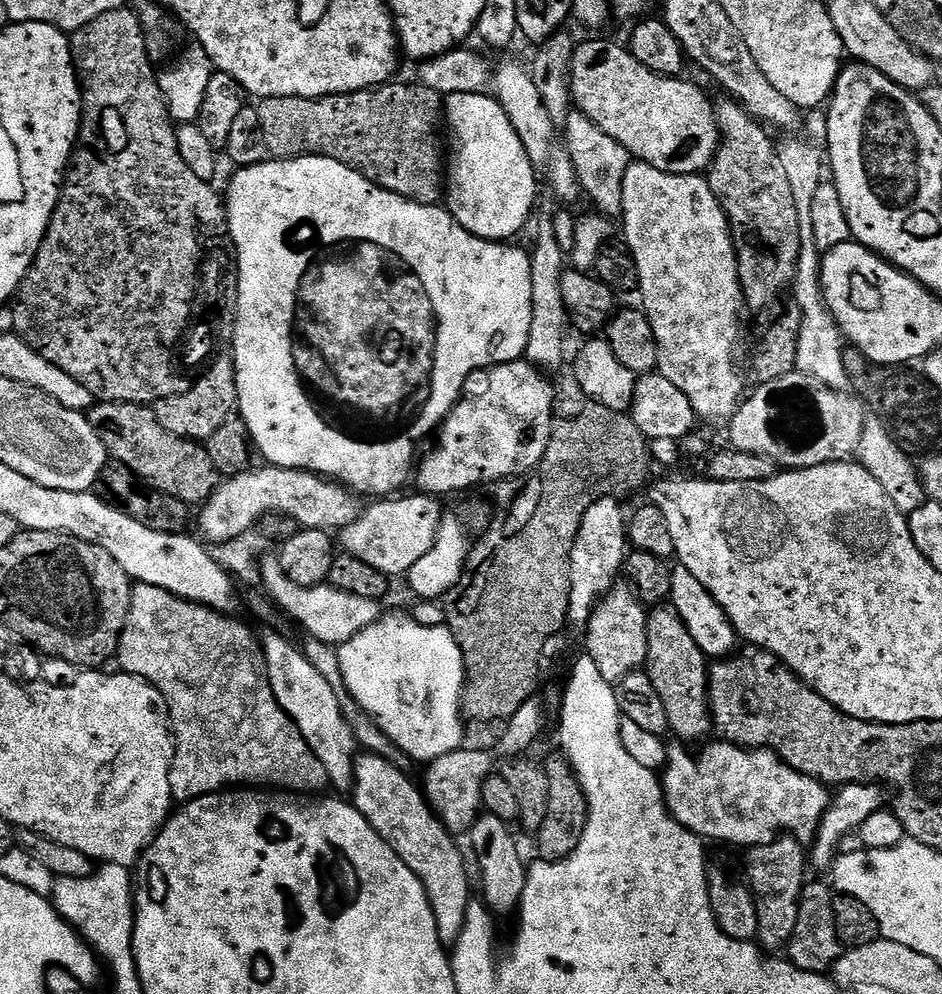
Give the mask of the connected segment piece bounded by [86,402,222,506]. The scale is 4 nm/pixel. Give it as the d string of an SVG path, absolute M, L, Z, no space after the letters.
M96 402L88 409L86 415L90 426L94 426L102 446L108 451L109 457L130 466L134 475L140 477L148 487L157 488L159 492L170 494L190 506L200 506L211 498L213 490L221 484L222 477L216 471L214 462L210 462L207 447L203 443L170 434L170 430L166 430L166 426L158 422L156 413L151 407L143 404Z

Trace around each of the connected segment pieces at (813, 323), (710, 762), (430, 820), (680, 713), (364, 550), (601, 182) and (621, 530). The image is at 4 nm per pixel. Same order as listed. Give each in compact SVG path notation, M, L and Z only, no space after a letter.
M812 110L803 117L802 129L808 140L792 140L780 148L782 166L786 166L786 175L790 181L790 190L794 194L794 206L798 206L800 215L800 253L796 267L796 280L792 283L791 295L796 295L794 307L802 318L802 330L798 334L799 371L818 378L818 382L826 382L835 392L845 391L849 387L844 365L846 341L840 335L840 327L830 314L820 289L820 262L822 253L814 242L814 222L810 222L810 206L814 206L814 193L822 183L820 167L826 164L826 145L828 142L828 117L823 111Z
M680 742L668 748L668 760L662 769L664 804L683 828L705 841L721 840L724 844L741 844L744 850L768 844L785 834L801 842L811 841L815 837L830 801L830 792L825 785L803 776L769 748L740 748L736 744L715 743L705 743L705 748L697 756L691 756L684 749L687 747Z
M360 754L356 758L354 777L354 803L356 808L374 826L410 870L422 882L438 922L440 941L446 946L455 945L462 934L468 897L468 872L464 869L464 856L455 844L453 833L449 832L432 811L423 791L412 785L412 780L391 760L382 756Z
M656 606L648 612L648 629L646 630L646 642L648 643L648 662L646 671L650 682L654 682L654 690L658 690L658 698L662 698L662 706L666 706L666 718L668 719L668 727L671 735L676 735L675 739L680 742L689 742L688 740L703 741L707 732L713 731L712 714L708 710L708 670L709 661L706 659L704 651L698 646L698 642L694 642L694 638L690 638L690 630L686 630L686 622L682 622L682 618L677 614L676 609L671 606Z
M415 494L399 498L380 498L361 511L360 516L342 529L338 544L347 555L374 566L382 575L389 578L403 577L434 546L436 532L440 529L441 501L427 494Z
M579 110L569 113L566 131L568 153L572 155L583 191L596 203L595 211L609 218L619 217L624 210L623 182L630 163L628 152L618 142L614 142L610 134L598 130L598 126L594 126L594 122L590 122L590 118L586 118L586 114Z
M617 497L600 499L590 506L582 518L578 534L575 535L574 550L571 551L571 592L568 599L568 619L574 626L585 627L592 617L601 597L615 587L627 559L627 515Z

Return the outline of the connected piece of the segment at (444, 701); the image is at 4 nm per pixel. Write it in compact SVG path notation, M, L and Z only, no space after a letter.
M384 614L373 624L366 626L366 630L359 632L354 639L339 645L338 662L342 666L342 678L349 696L359 702L360 708L375 720L376 725L392 739L392 743L403 755L405 752L408 756L435 758L455 752L465 743L465 721L462 719L464 659L462 650L448 627L419 625L410 614Z

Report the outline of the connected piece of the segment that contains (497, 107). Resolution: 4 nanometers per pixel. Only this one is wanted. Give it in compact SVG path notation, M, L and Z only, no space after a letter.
M482 92L454 94L444 102L446 128L450 136L450 163L446 168L446 207L452 216L470 234L479 240L508 242L528 224L532 207L536 204L536 176L533 166L518 130L514 128L506 110L495 95Z

